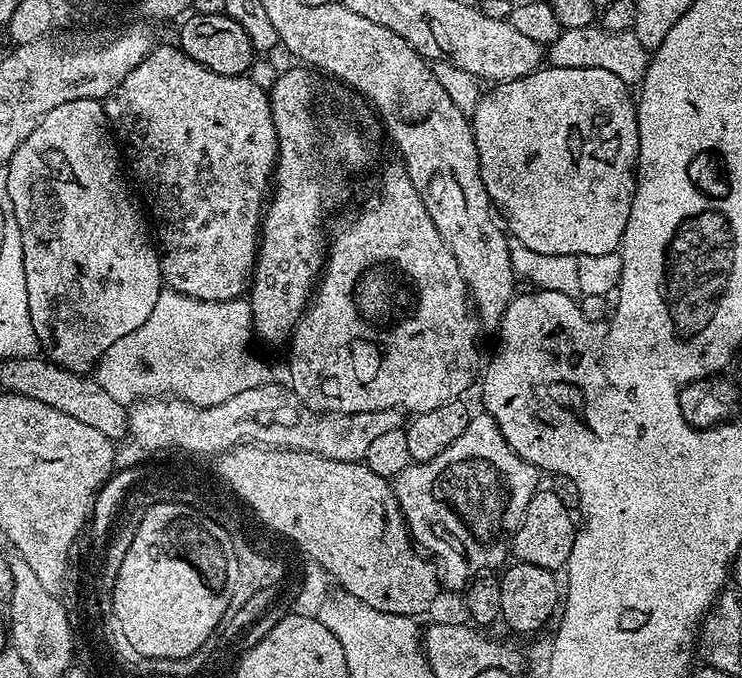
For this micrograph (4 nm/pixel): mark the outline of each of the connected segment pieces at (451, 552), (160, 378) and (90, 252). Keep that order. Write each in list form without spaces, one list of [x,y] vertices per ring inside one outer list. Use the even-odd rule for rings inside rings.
[[[480,410],[477,416],[475,413],[469,419],[466,430],[462,430],[458,439],[446,446],[442,454],[438,454],[438,458],[427,460],[425,464],[408,464],[402,474],[394,477],[394,487],[400,513],[404,515],[404,522],[408,525],[413,541],[425,553],[435,557],[442,568],[444,563],[443,579],[447,583],[449,580],[460,590],[466,584],[464,571],[468,571],[468,574],[484,574],[496,570],[492,568],[499,569],[509,559],[510,537],[524,520],[530,498],[541,487],[540,479],[540,469],[521,458],[506,442],[502,430],[498,430],[498,422],[494,422],[487,411]]]
[[[165,287],[158,294],[158,302],[154,302],[154,310],[150,310],[150,318],[138,330],[126,334],[126,338],[118,338],[96,361],[94,378],[106,394],[113,396],[114,402],[125,406],[149,398],[175,398],[205,408],[226,402],[226,398],[234,398],[242,390],[262,386],[269,379],[268,368],[256,357],[252,344],[252,308],[247,299],[206,302]]]
[[[101,101],[62,102],[62,106],[54,106],[54,110],[34,126],[34,134],[14,150],[6,165],[6,194],[10,202],[14,202],[14,218],[18,218],[22,230],[28,317],[45,357],[54,352],[54,342],[64,338],[68,316],[78,318],[78,312],[84,310],[82,304],[88,304],[88,294],[100,294],[98,300],[104,300],[104,286],[100,286],[100,282],[104,282],[108,274],[112,274],[112,282],[128,282],[132,280],[132,268],[160,268],[159,251],[145,240],[141,222],[117,179],[116,161],[112,148],[108,147],[108,131]]]

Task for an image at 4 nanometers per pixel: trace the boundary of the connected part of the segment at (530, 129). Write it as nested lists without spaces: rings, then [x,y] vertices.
[[[541,66],[536,71],[526,74],[525,77],[497,83],[481,95],[476,109],[470,113],[472,133],[478,150],[480,173],[482,182],[488,191],[488,197],[492,199],[495,211],[502,217],[511,239],[522,242],[522,246],[530,246],[530,250],[538,250],[538,254],[570,254],[577,257],[590,254],[610,254],[619,249],[636,193],[638,118],[636,117],[636,100],[633,93],[631,96],[628,92],[631,92],[630,86],[626,82],[622,82],[622,78],[610,74],[610,70]]]

